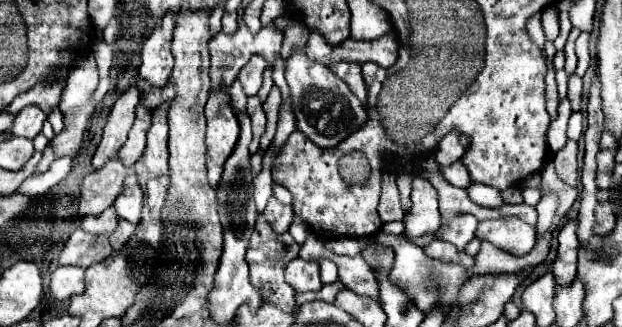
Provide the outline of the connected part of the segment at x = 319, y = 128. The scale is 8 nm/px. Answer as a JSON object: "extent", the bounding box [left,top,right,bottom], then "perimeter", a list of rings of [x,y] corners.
{"extent":[286,47,366,147],"perimeter":[[[294,47],[292,55],[286,59],[286,81],[290,85],[296,125],[318,147],[336,147],[364,125],[366,111],[362,109],[360,99],[324,63],[310,61],[302,47]]]}

